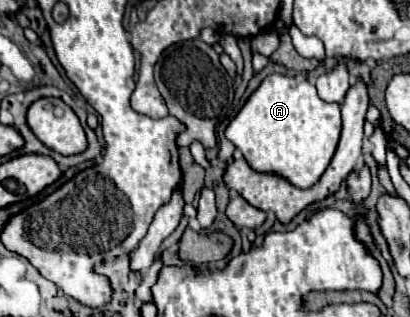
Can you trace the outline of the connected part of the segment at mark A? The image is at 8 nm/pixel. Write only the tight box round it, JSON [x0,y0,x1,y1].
[225,73,341,189]

